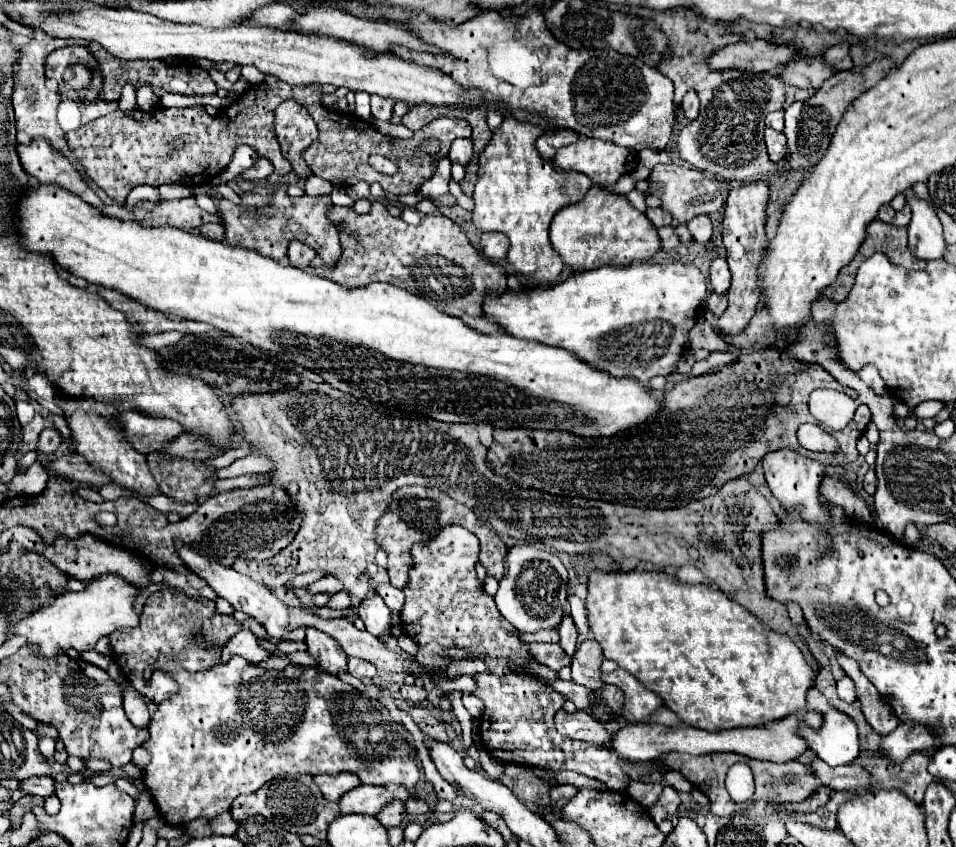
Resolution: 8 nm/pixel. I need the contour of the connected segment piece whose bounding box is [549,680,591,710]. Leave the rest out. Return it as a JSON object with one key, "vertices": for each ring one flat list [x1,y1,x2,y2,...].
{"vertices":[[553,680,549,684,553,684,563,696,567,696,577,706,577,710,589,710,591,708,591,700,589,700,591,690,575,684,575,682,567,682,567,680]]}

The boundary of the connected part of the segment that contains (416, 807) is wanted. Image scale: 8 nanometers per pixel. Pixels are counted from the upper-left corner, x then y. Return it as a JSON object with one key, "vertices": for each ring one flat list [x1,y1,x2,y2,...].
{"vertices":[[413,798,405,802,405,806,407,806,407,814,425,814,429,810,429,804,423,798]]}

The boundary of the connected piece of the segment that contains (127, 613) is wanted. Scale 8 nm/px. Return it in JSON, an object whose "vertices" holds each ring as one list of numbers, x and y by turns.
{"vertices":[[105,574,91,580,81,592,63,592,55,598,53,604,39,608,27,618,19,620,13,626,13,634,21,634,29,638,29,644,41,646,41,656,53,658,57,650,75,648,77,652,91,650,99,642,99,638,109,636,121,628,133,628,139,624,139,614,135,612,135,600,139,596,139,588,131,582,125,582,117,574]]}

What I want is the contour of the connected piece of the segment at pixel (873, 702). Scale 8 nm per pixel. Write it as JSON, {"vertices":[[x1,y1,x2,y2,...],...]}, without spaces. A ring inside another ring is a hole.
{"vertices":[[835,654,841,668,845,670,845,674,855,682,855,688,857,688,857,696,859,696,859,702,861,702,861,710,867,718,867,722,871,724,871,728,877,732,877,734,891,734,897,726,899,726,899,718,893,714,891,706,885,704,879,696,879,692,873,688,873,684,861,674,859,666,855,660,843,656,843,654]]}

